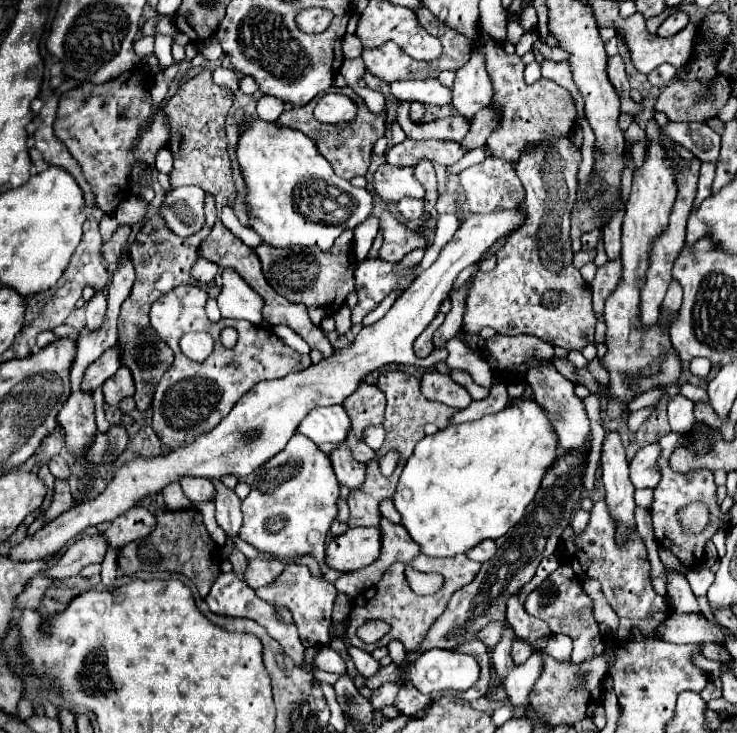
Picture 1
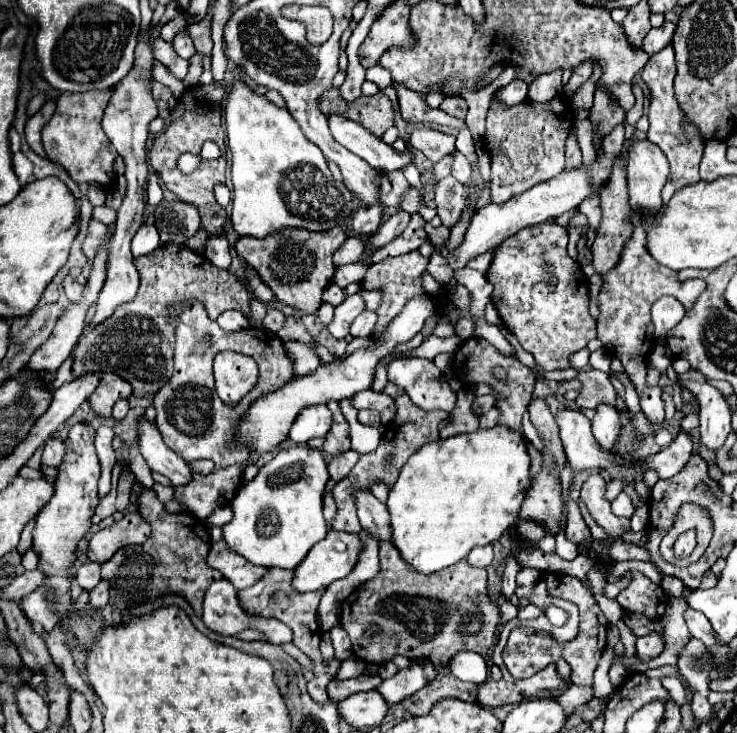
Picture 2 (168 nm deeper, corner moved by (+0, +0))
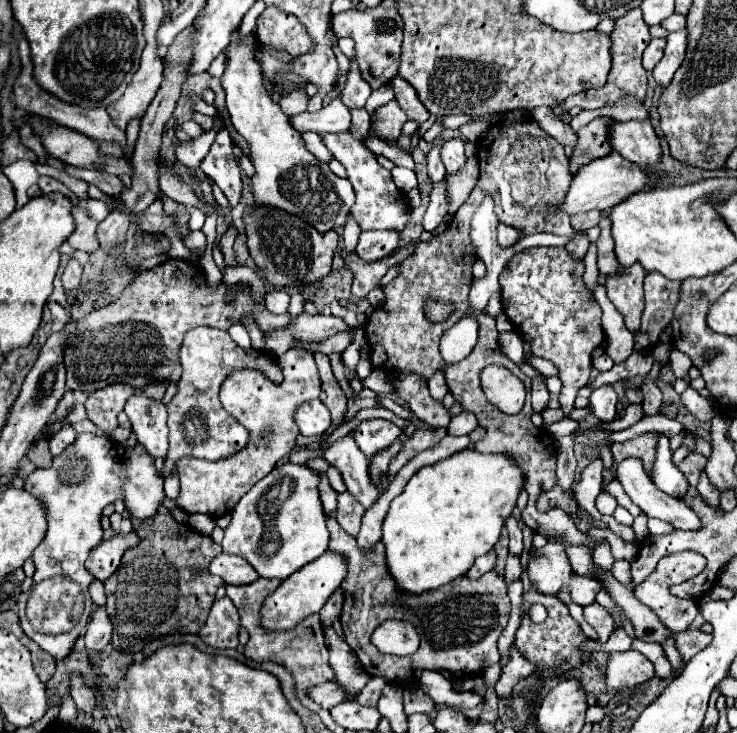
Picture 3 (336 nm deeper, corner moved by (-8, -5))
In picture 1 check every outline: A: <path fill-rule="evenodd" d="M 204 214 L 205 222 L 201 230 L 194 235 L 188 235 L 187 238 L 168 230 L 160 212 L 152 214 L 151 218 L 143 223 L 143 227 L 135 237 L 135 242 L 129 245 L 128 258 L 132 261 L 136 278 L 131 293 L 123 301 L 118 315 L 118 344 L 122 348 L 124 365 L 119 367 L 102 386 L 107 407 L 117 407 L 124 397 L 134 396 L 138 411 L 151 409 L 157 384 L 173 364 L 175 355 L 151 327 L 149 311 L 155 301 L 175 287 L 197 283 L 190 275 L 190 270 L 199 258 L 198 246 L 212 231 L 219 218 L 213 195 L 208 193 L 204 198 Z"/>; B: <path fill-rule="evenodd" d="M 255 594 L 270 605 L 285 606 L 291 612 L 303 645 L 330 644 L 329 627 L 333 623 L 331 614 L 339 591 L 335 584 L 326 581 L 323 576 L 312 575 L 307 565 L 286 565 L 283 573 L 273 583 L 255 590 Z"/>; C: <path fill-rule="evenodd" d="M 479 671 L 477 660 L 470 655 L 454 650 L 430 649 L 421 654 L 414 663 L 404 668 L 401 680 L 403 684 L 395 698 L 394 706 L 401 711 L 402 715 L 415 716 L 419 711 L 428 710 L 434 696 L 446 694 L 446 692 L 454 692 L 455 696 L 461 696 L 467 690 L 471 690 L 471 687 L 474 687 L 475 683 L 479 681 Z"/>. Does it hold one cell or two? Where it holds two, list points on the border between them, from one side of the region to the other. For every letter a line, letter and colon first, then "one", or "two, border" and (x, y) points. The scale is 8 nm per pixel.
A: two, border (124, 365), (130, 370), (135, 387), (134, 395)
B: one
C: two, border (403, 683), (409, 681), (421, 692), (433, 696)

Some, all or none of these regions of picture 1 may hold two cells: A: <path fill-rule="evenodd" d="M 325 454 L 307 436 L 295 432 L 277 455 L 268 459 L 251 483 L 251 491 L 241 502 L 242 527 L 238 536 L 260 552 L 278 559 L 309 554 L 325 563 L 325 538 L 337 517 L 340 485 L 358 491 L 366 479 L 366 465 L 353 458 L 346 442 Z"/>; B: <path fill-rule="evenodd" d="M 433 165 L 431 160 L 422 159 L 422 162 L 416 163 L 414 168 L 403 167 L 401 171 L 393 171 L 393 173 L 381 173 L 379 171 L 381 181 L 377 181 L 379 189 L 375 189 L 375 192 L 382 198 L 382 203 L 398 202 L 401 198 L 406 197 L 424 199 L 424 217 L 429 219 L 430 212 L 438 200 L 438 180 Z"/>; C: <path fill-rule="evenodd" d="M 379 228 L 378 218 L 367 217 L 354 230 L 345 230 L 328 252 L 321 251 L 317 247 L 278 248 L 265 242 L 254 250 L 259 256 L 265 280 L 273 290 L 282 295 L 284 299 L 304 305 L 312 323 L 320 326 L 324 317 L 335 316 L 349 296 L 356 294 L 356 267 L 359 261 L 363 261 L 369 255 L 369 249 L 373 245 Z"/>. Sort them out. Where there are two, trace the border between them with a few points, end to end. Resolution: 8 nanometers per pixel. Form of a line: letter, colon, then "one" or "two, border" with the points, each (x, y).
A: two, border (329, 454), (328, 459), (336, 480), (340, 484)
B: two, border (414, 167), (415, 178), (425, 191), (424, 198)
C: two, border (354, 230), (353, 254), (357, 262)

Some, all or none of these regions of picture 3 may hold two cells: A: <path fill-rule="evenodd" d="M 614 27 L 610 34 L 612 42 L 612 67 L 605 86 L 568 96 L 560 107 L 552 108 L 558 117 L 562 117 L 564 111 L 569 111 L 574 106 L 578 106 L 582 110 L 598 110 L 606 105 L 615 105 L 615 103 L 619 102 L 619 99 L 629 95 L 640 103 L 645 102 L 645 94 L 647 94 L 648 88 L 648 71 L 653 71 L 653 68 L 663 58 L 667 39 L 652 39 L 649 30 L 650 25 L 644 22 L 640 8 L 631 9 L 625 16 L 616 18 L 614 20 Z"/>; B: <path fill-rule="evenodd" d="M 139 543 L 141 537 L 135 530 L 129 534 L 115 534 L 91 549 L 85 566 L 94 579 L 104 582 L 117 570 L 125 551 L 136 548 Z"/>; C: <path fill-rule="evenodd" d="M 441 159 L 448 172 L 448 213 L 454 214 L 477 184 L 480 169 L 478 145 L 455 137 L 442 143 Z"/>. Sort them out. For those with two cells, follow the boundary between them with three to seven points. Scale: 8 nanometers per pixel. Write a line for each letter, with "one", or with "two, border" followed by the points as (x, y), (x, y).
A: two, border (652, 39), (642, 52), (641, 57), (642, 65), (647, 71)
B: one
C: two, border (465, 142), (466, 164), (456, 173), (448, 174)

